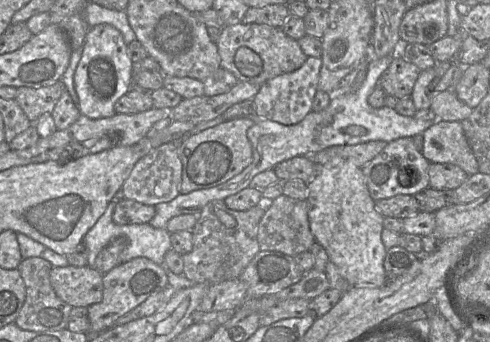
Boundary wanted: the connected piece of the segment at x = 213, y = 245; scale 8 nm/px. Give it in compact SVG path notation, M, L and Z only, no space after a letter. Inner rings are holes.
M262 197L258 205L247 211L236 211L227 207L224 200L215 200L207 204L199 214L199 218L191 230L193 249L182 255L183 275L198 283L215 284L226 280L239 279L251 260L260 252L256 239L259 222L266 210L272 204L271 199ZM214 208L219 208L231 215L236 222L233 228L224 226L214 214Z

